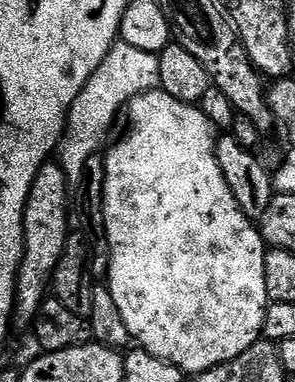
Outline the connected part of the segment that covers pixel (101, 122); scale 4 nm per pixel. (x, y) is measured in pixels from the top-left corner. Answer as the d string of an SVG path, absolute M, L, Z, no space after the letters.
M121 41L114 44L108 57L100 61L100 69L92 73L88 85L80 89L80 97L76 97L70 110L68 126L56 152L57 162L66 174L67 180L76 181L81 177L88 160L107 146L106 138L109 137L110 130L113 129L114 122L118 119L118 114L121 111L123 114L137 95L155 90L159 84L160 61L155 52L136 49L136 45L128 45Z

